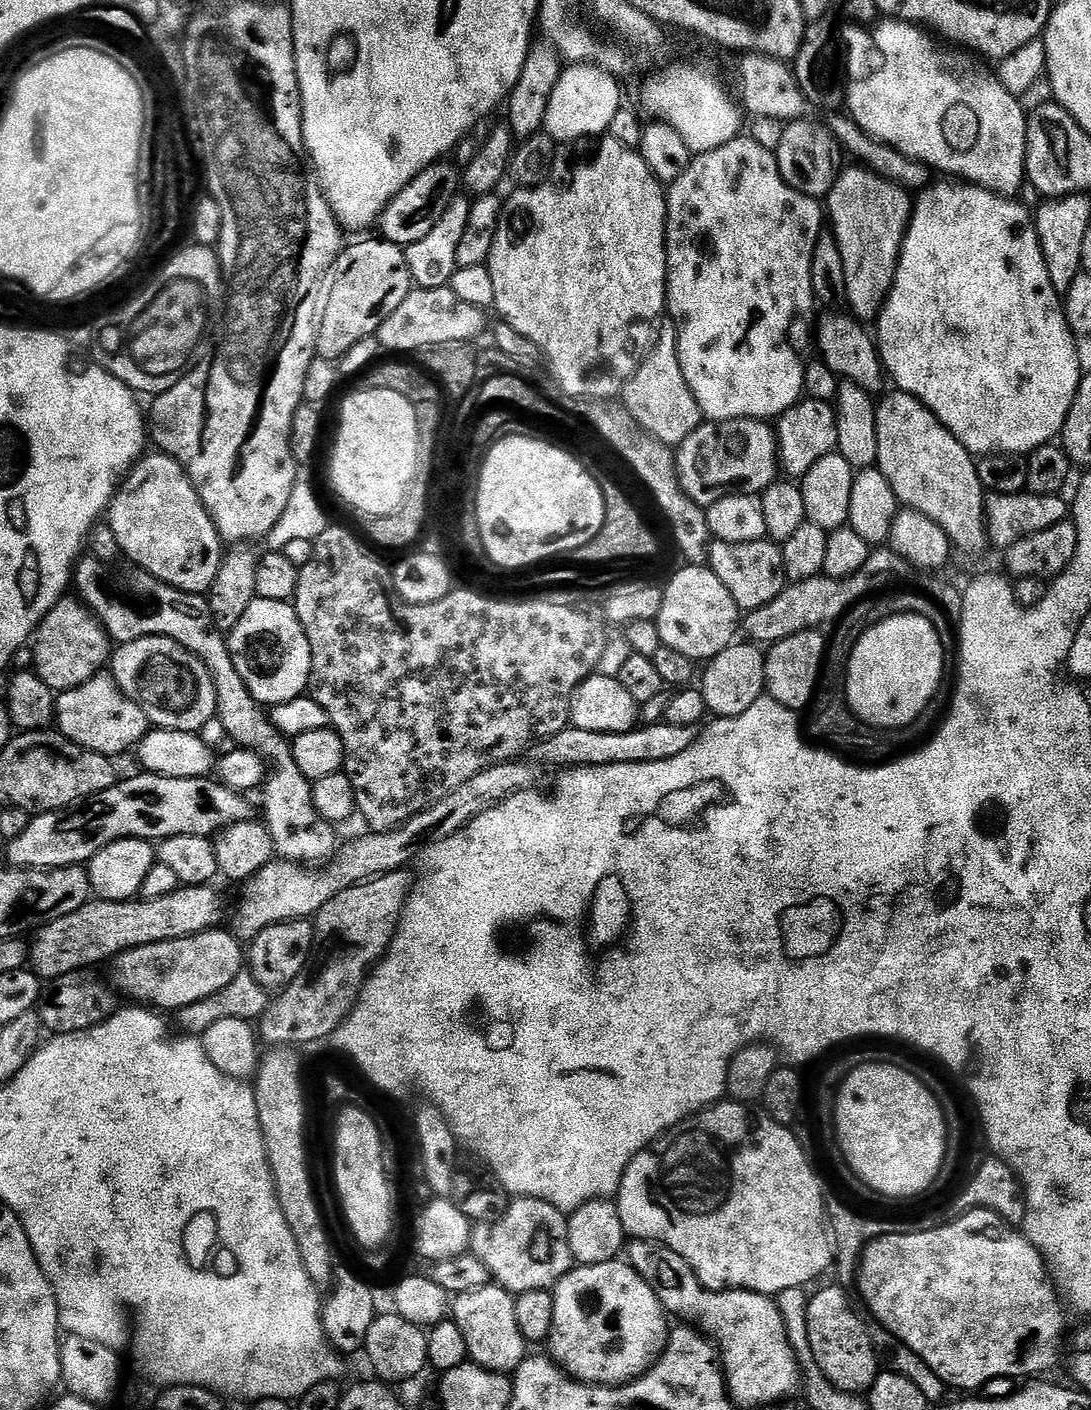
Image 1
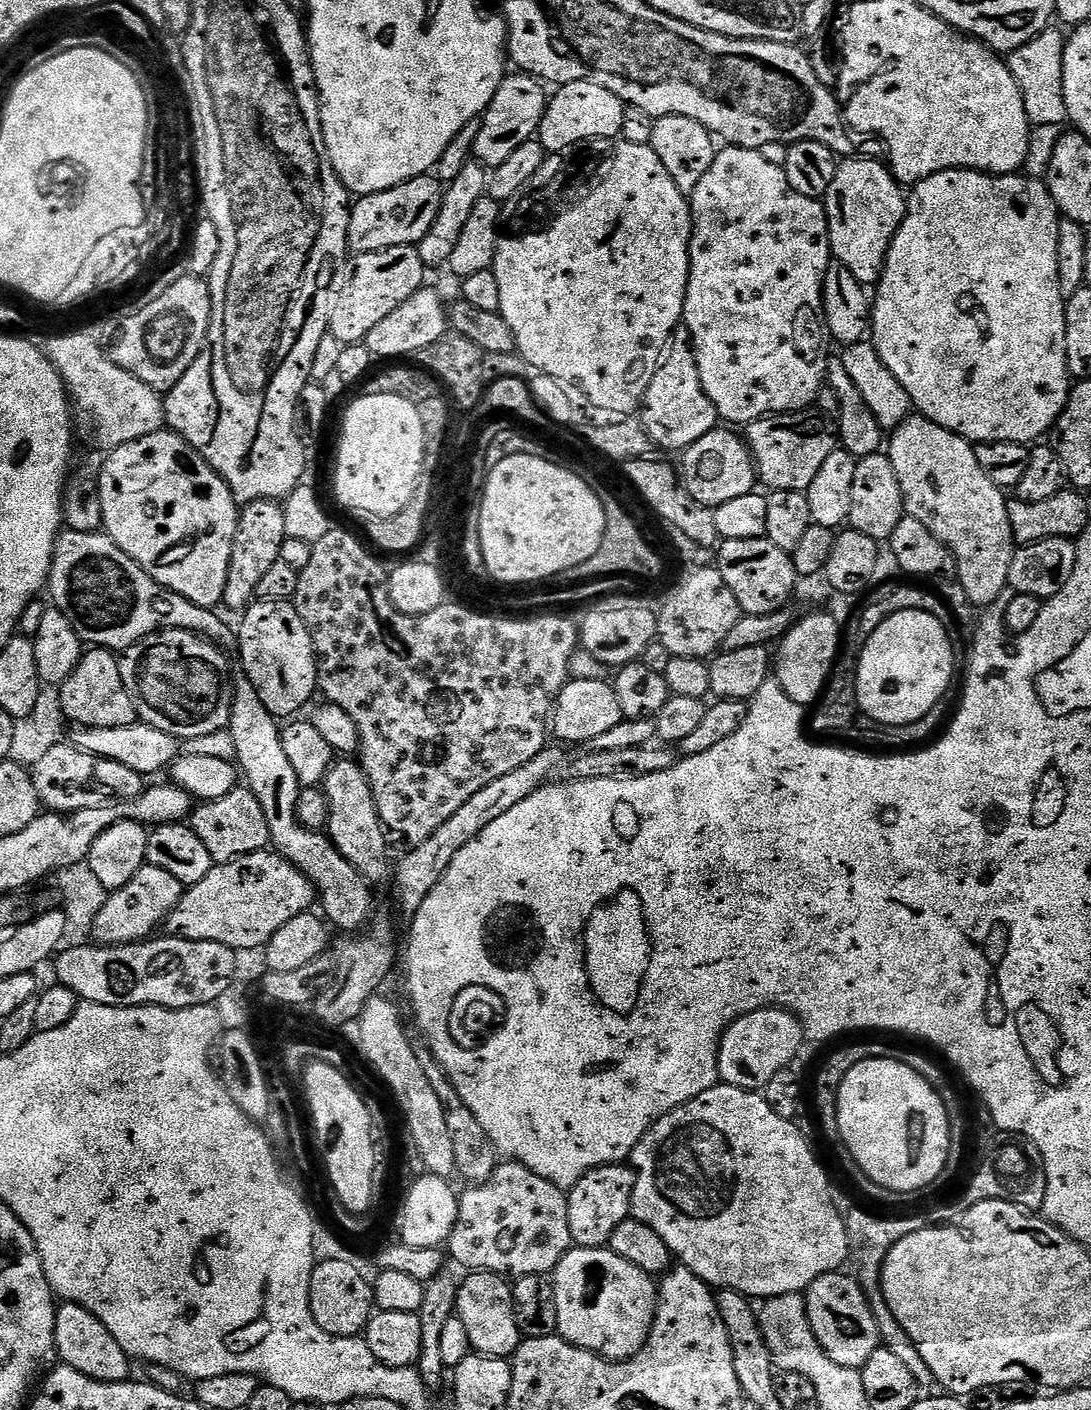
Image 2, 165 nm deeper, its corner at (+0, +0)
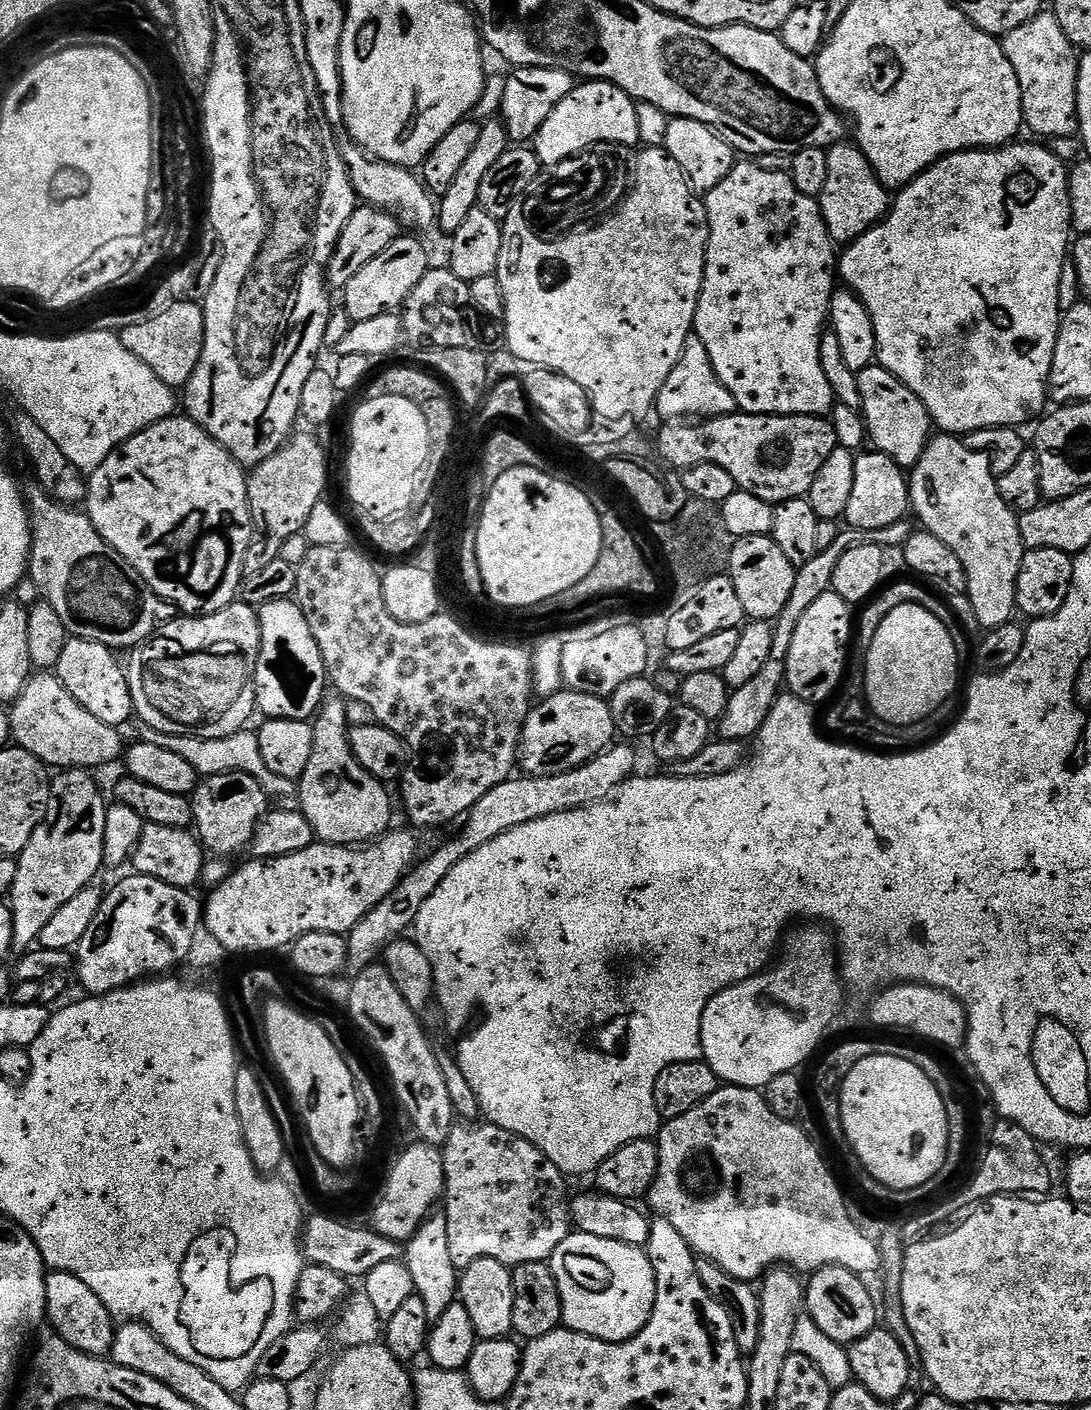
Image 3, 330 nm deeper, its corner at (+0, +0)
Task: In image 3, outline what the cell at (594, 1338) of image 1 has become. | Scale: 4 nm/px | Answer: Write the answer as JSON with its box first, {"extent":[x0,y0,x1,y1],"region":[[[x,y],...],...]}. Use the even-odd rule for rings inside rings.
{"extent":[550,1230,656,1344],"region":[[[572,1230],[562,1246],[554,1250],[550,1263],[558,1282],[563,1327],[602,1342],[621,1344],[634,1338],[650,1322],[656,1301],[656,1275],[644,1248]]]}

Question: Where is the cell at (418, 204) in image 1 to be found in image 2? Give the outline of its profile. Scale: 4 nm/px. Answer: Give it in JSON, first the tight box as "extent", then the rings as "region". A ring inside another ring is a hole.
{"extent":[348,174,445,253],"region":[[[425,174],[418,178],[410,178],[390,190],[375,192],[369,196],[359,197],[351,205],[348,213],[348,247],[353,253],[377,252],[386,250],[390,246],[419,245],[422,238],[426,238],[426,230],[434,226],[434,218],[438,218],[438,210],[442,206],[445,185],[437,180],[435,175]]]}

